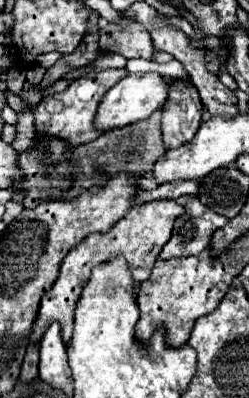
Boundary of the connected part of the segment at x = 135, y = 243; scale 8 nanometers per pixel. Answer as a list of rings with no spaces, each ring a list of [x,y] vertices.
[[[152,200],[152,202],[146,202],[146,204],[134,206],[106,234],[88,234],[86,240],[82,240],[78,246],[74,246],[68,252],[68,256],[64,258],[64,262],[60,266],[60,274],[58,274],[52,290],[42,298],[32,338],[38,342],[44,334],[44,330],[50,326],[50,322],[60,322],[62,338],[64,338],[66,344],[70,342],[72,324],[74,324],[74,308],[76,308],[76,302],[80,298],[82,288],[86,286],[86,282],[90,278],[90,270],[96,264],[102,264],[106,260],[112,260],[114,256],[122,254],[128,260],[128,266],[130,266],[132,276],[134,276],[134,288],[138,290],[140,282],[144,282],[150,276],[150,270],[152,270],[162,246],[170,240],[174,220],[180,214],[182,214],[182,206],[176,200]]]

